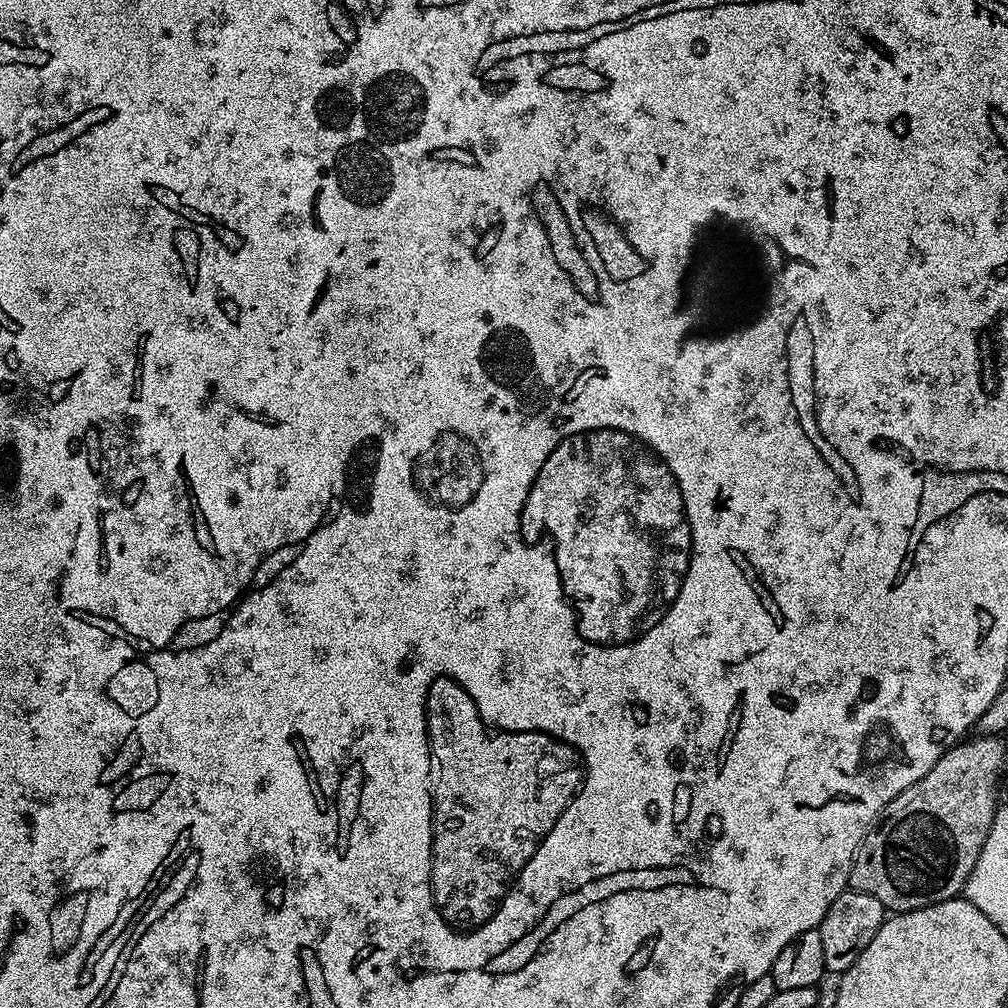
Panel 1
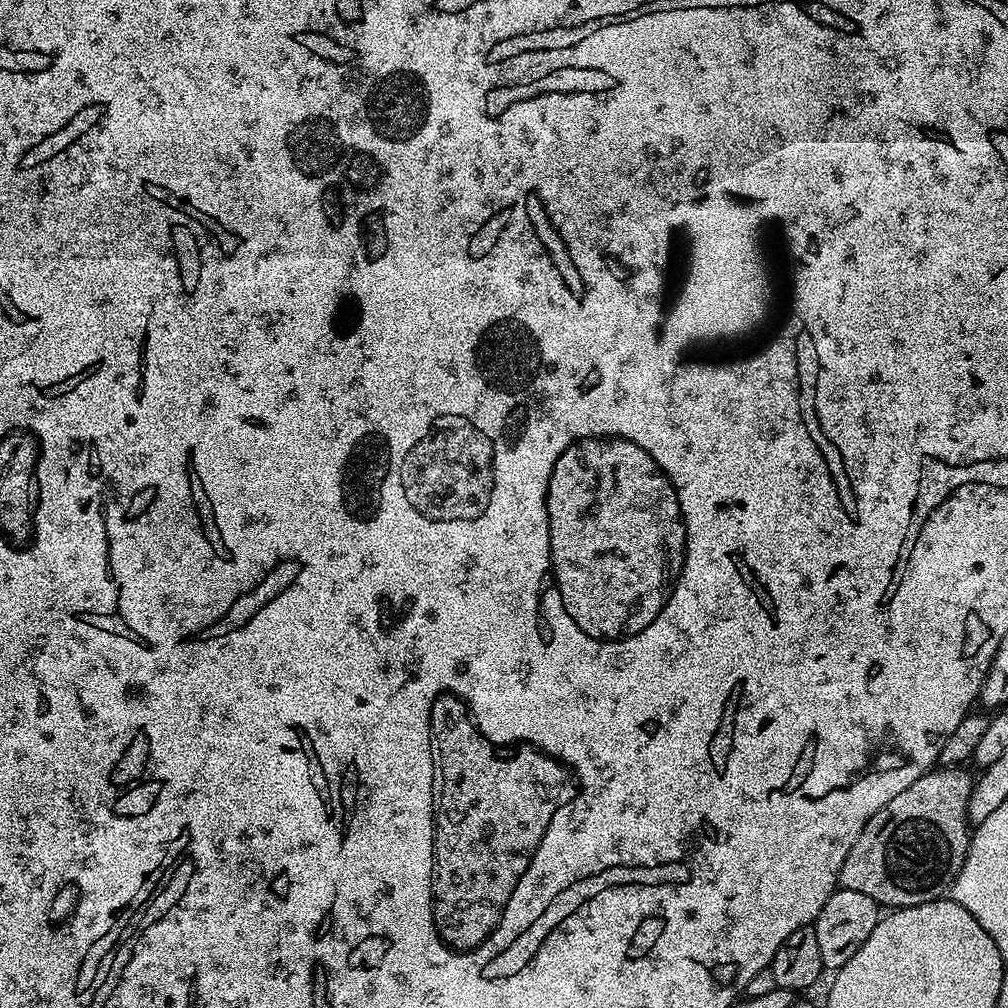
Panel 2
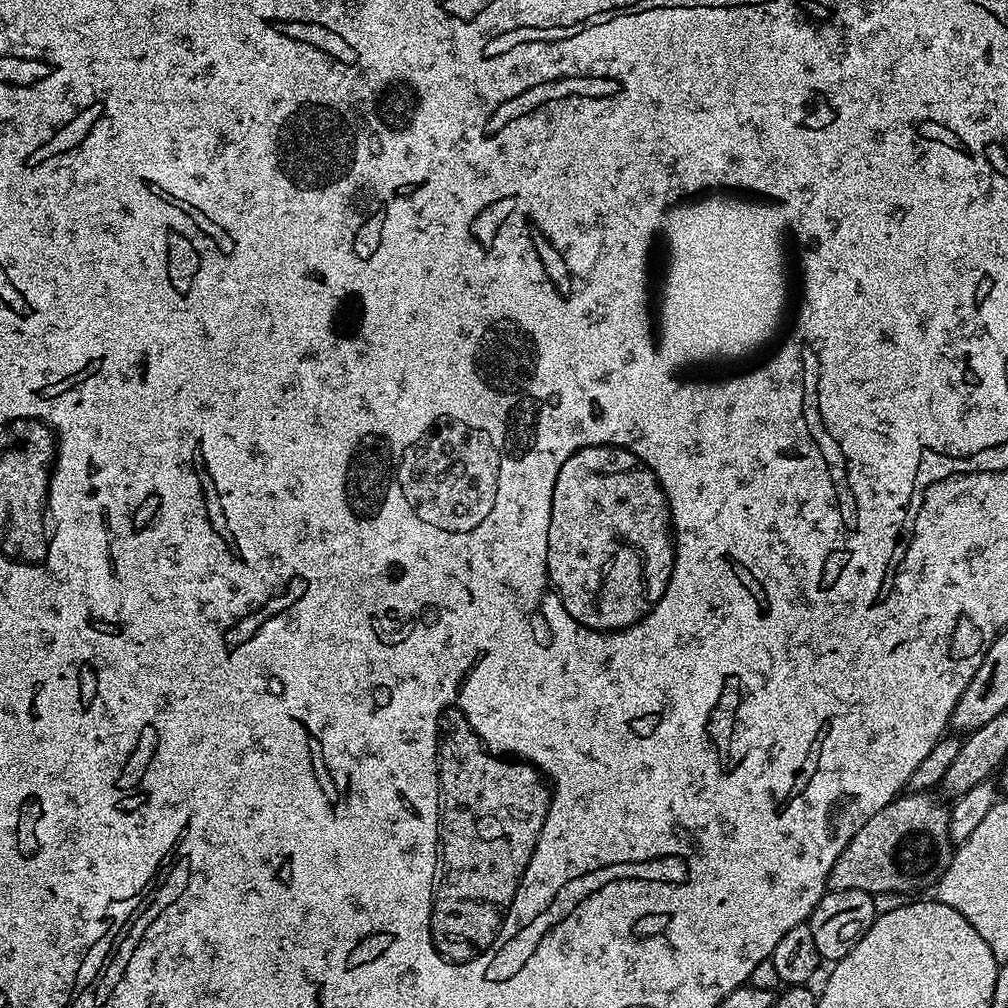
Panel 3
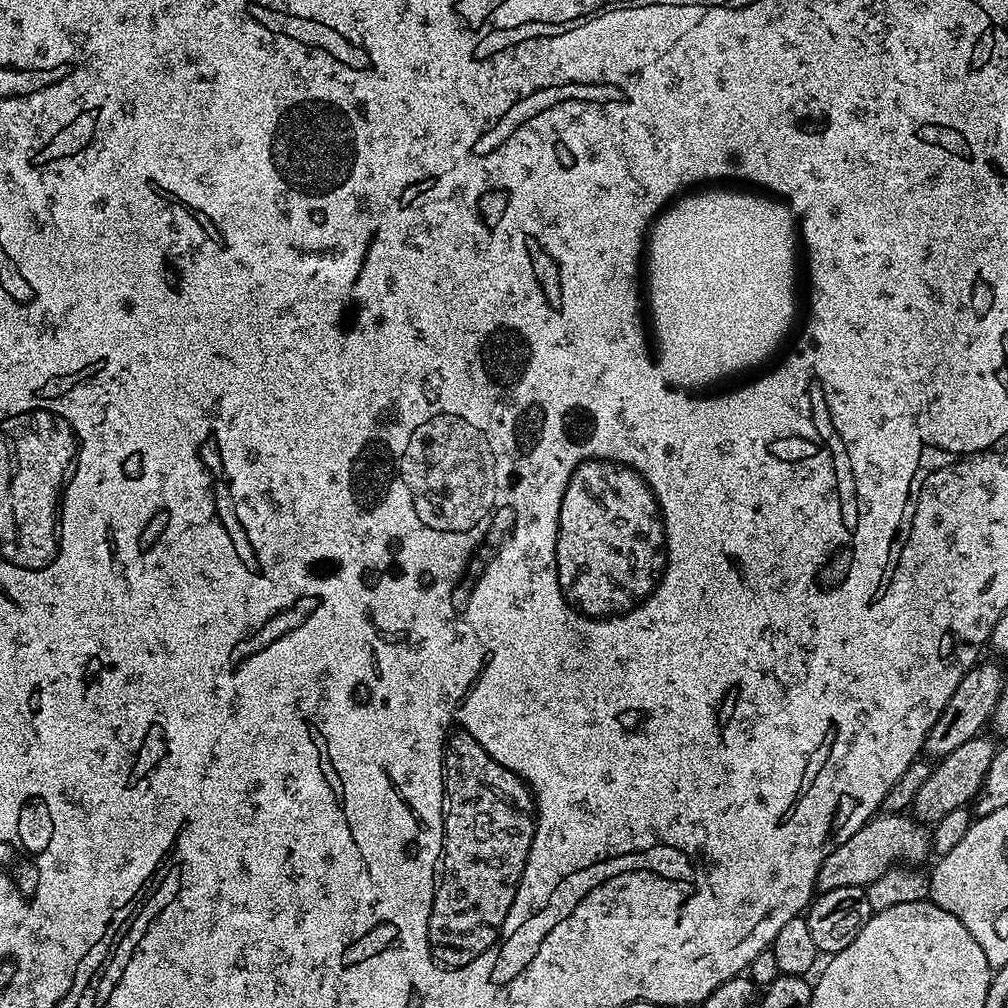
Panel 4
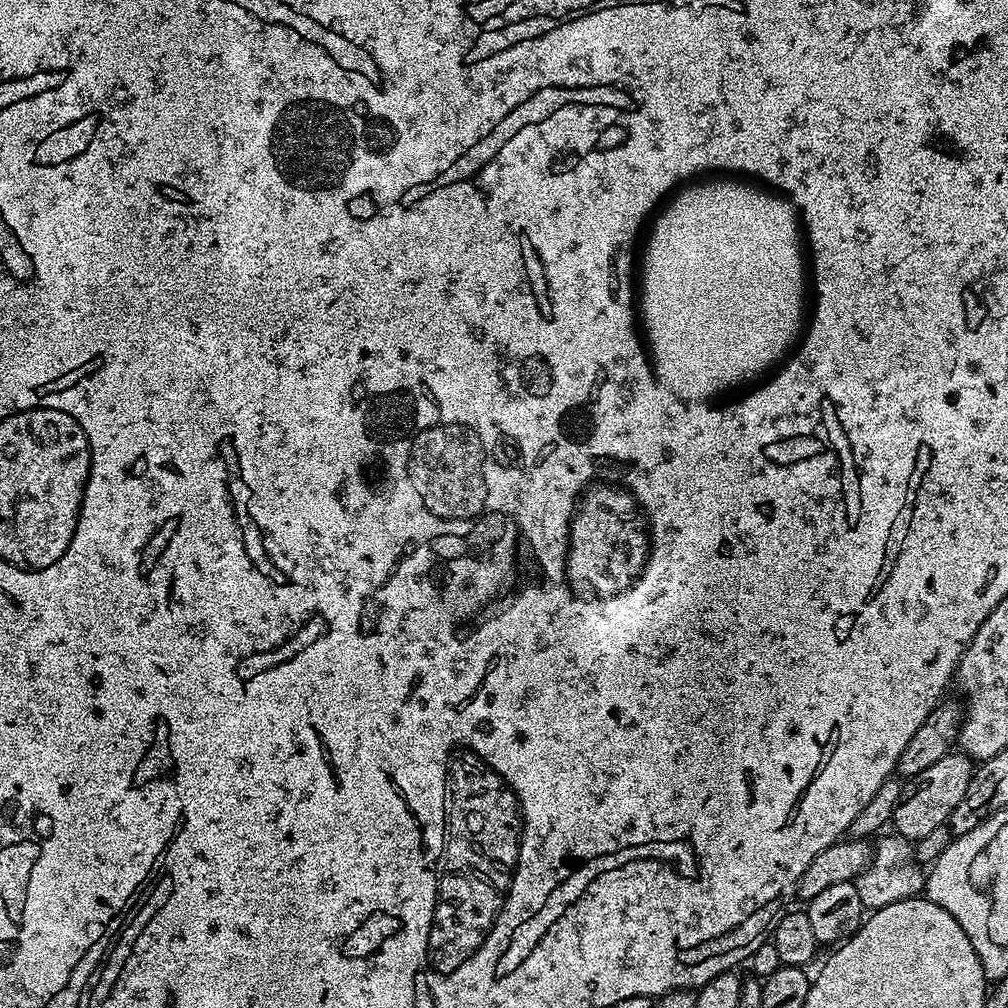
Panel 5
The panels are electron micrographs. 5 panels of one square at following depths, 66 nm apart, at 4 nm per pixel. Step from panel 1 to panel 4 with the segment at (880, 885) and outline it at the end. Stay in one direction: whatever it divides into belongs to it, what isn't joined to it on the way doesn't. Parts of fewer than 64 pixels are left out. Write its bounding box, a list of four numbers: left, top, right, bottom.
[815,814,931,891]

